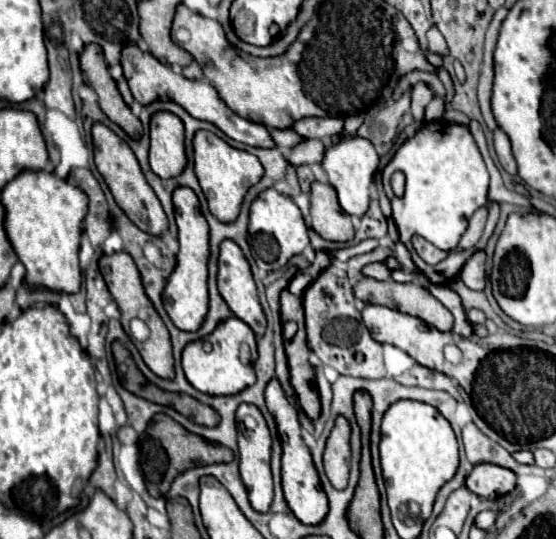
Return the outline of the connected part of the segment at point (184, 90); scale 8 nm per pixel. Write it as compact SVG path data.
M125 45L125 49L121 51L121 67L123 67L123 75L125 75L127 83L129 83L129 89L133 89L135 101L139 101L143 105L147 105L147 103L151 103L155 99L175 101L191 117L217 125L225 135L229 135L235 141L241 141L241 143L247 143L247 145L255 145L255 147L275 147L275 143L269 137L267 129L263 125L259 125L259 123L251 123L251 121L235 115L219 99L219 95L217 95L217 91L215 91L215 87L211 83L201 83L201 81L195 81L195 79L187 79L187 77L171 71L169 65L161 63L151 53L141 51L137 45Z

